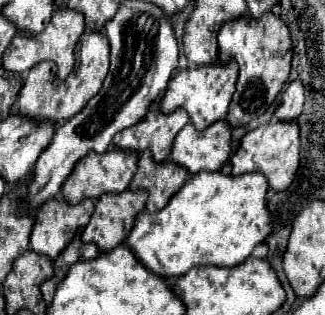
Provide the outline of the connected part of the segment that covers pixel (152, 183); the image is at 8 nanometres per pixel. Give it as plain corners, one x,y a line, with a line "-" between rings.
143,151
139,155
139,169
129,185
131,191
135,189
147,189
147,205
145,213
157,213
161,207
169,203
169,199
183,187
187,181
187,171
183,167
177,167
177,163
165,161
155,163
151,159
149,151

